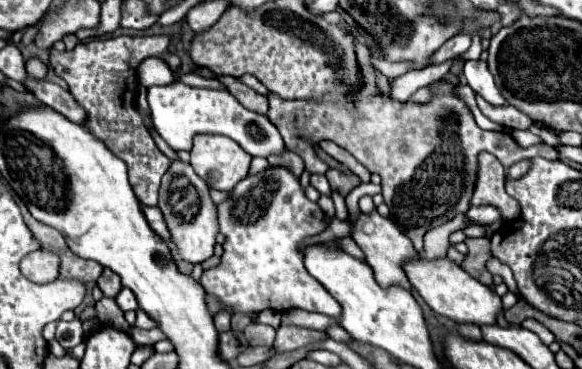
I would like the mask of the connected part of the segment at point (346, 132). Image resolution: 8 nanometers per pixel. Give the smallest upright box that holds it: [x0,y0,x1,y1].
[268,41,528,253]

